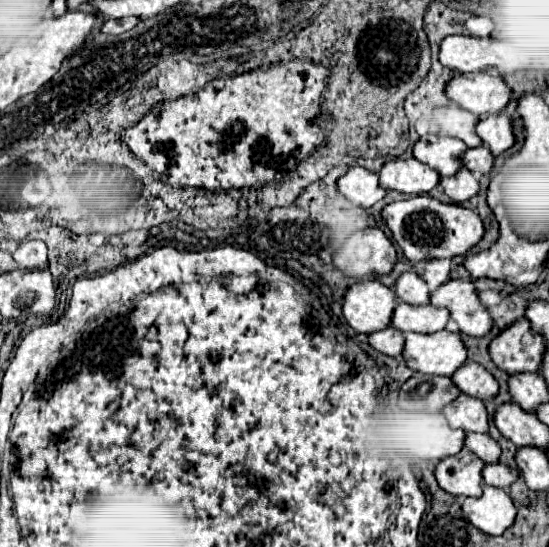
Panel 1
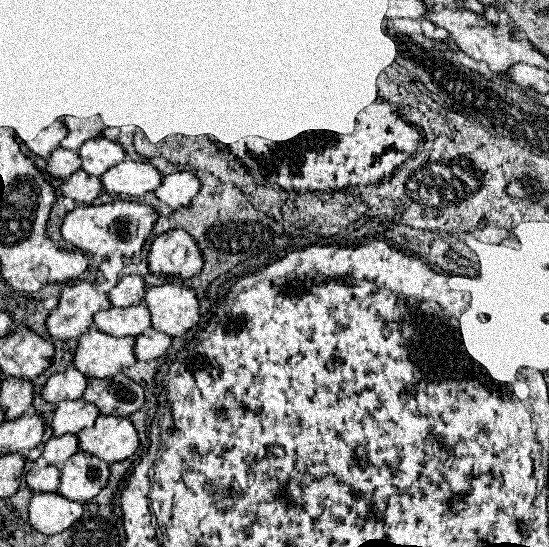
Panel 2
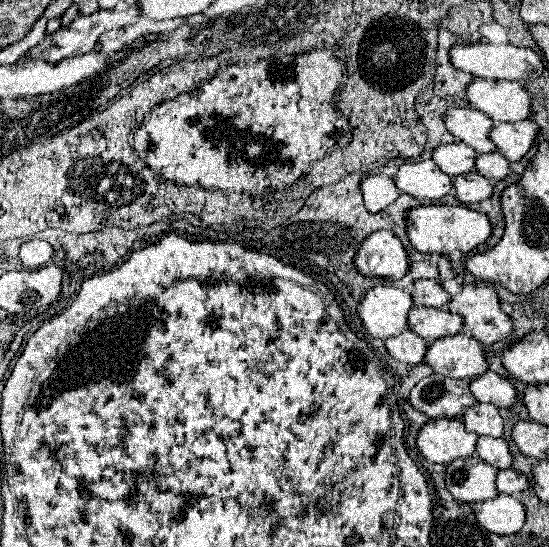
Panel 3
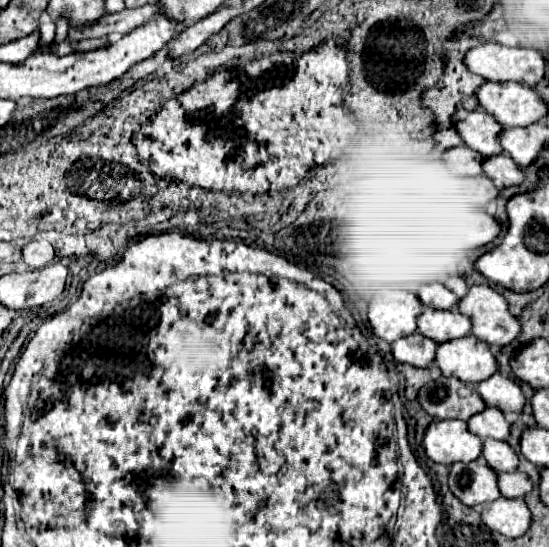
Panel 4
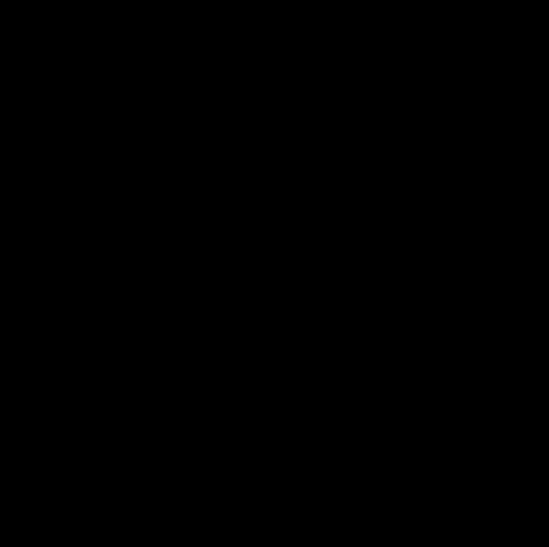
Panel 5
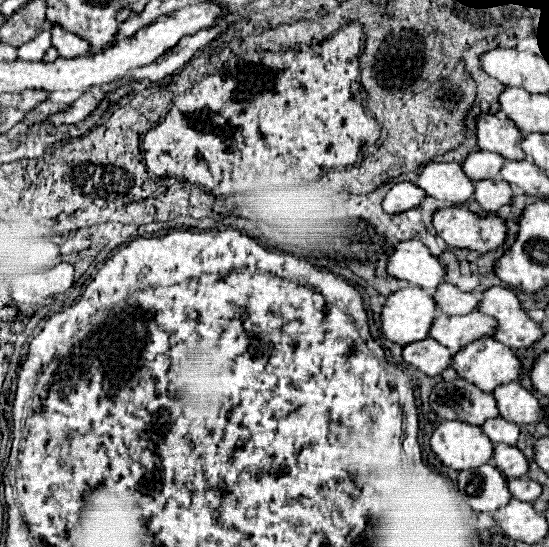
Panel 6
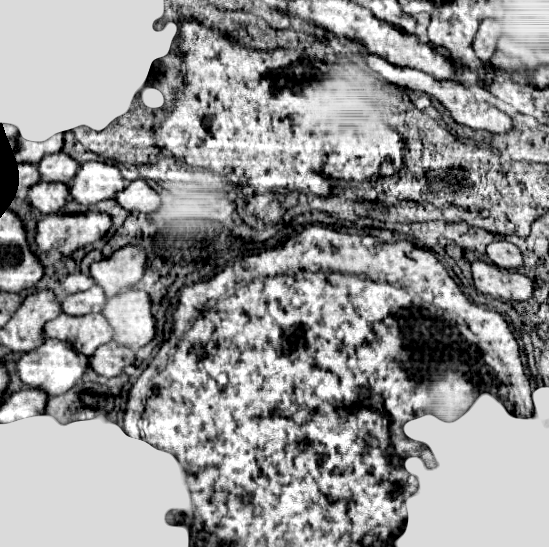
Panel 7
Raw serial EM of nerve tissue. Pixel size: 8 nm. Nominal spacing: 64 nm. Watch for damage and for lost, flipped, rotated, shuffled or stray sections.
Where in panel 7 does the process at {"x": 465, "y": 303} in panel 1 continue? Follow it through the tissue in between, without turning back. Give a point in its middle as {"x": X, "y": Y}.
{"x": 23, "y": 332}

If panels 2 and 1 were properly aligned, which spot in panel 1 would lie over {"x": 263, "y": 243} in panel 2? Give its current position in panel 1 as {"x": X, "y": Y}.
{"x": 285, "y": 243}

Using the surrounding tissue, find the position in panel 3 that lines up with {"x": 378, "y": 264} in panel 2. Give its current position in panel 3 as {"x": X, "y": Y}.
{"x": 170, "y": 264}

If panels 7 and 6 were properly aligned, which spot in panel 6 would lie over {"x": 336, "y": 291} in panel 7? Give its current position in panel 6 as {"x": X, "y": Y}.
{"x": 212, "y": 291}

